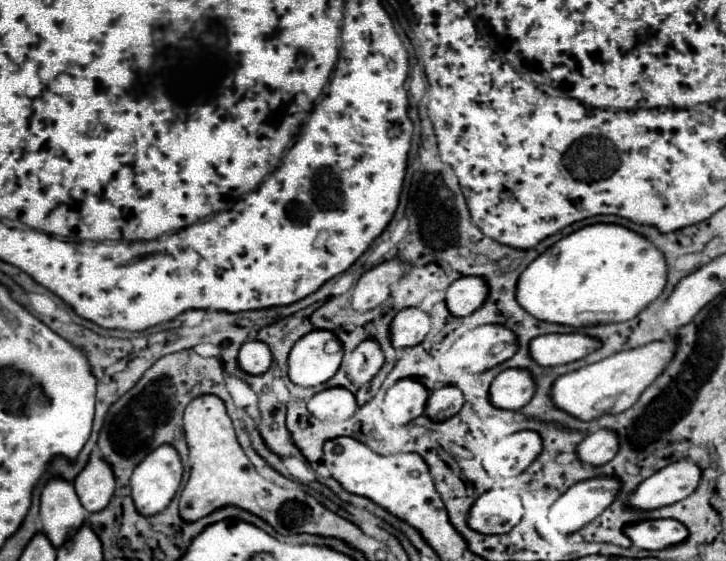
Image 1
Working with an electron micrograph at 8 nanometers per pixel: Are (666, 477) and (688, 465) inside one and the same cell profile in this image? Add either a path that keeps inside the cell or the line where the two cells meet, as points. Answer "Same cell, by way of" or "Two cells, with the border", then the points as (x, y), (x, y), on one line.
Same cell, by way of (677, 472)

